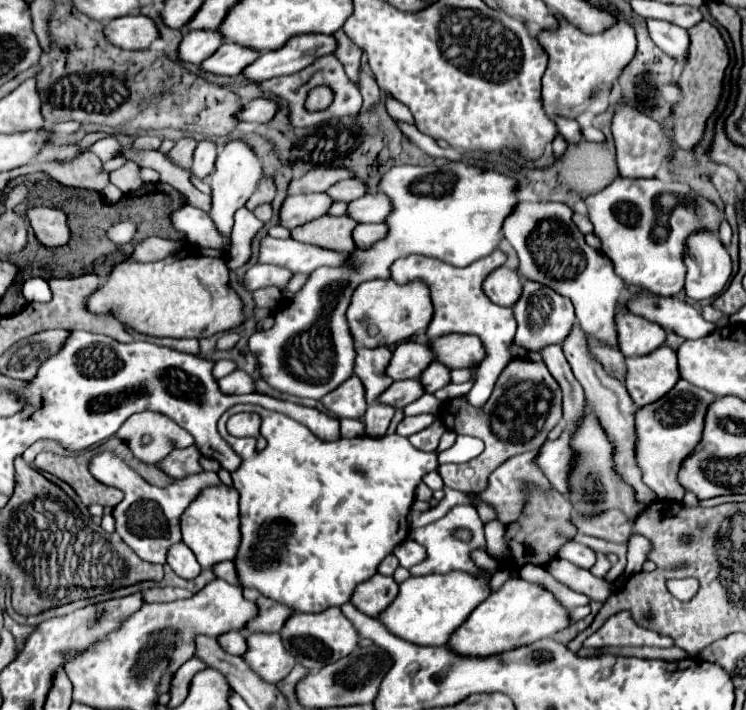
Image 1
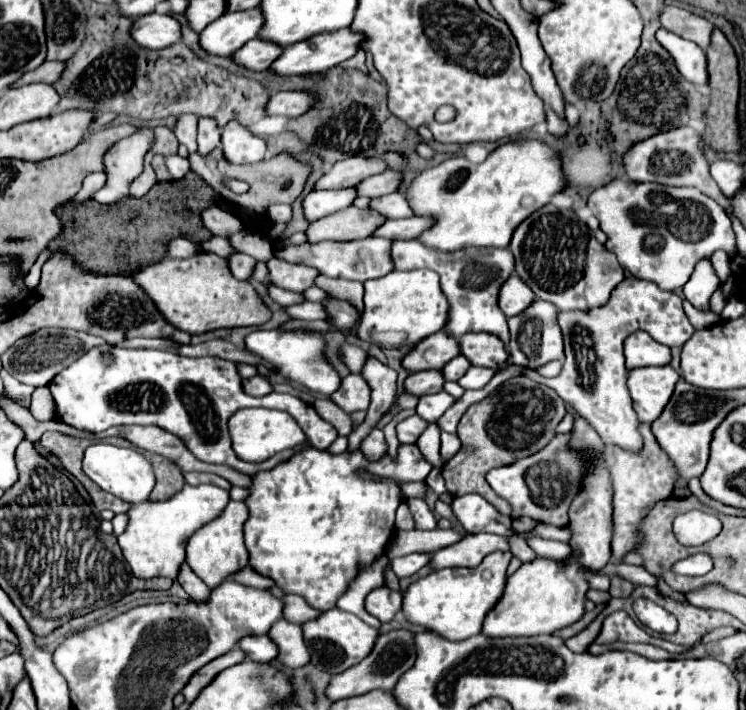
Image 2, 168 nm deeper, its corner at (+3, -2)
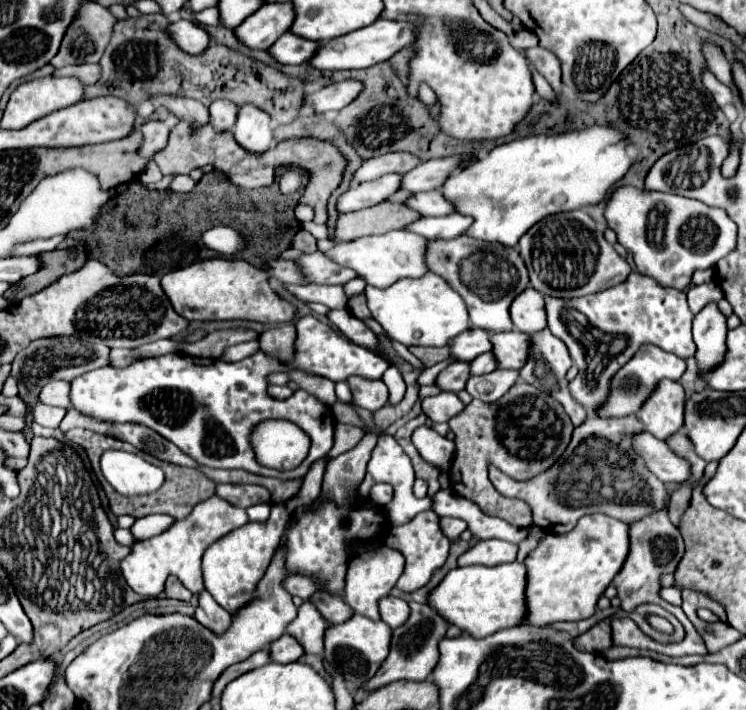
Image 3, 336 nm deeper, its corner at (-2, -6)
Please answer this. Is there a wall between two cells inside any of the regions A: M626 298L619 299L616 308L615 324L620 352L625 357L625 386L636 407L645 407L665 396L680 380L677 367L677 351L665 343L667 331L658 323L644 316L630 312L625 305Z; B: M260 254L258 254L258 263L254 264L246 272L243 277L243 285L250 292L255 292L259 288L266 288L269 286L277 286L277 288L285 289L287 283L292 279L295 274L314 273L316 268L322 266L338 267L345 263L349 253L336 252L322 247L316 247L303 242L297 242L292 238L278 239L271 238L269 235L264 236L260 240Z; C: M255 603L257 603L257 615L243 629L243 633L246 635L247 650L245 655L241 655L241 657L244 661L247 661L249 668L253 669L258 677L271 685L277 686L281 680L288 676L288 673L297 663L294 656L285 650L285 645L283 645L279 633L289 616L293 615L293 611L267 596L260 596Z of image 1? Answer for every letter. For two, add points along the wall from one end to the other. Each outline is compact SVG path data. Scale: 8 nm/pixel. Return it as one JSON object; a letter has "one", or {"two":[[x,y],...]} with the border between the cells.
{"A":{"two":[[665,343],[643,355],[629,355],[625,357]]},"B":{"two":[[258,263],[277,264],[287,268],[293,274]]},"C":{"two":[[278,633],[257,631],[246,636]]}}

